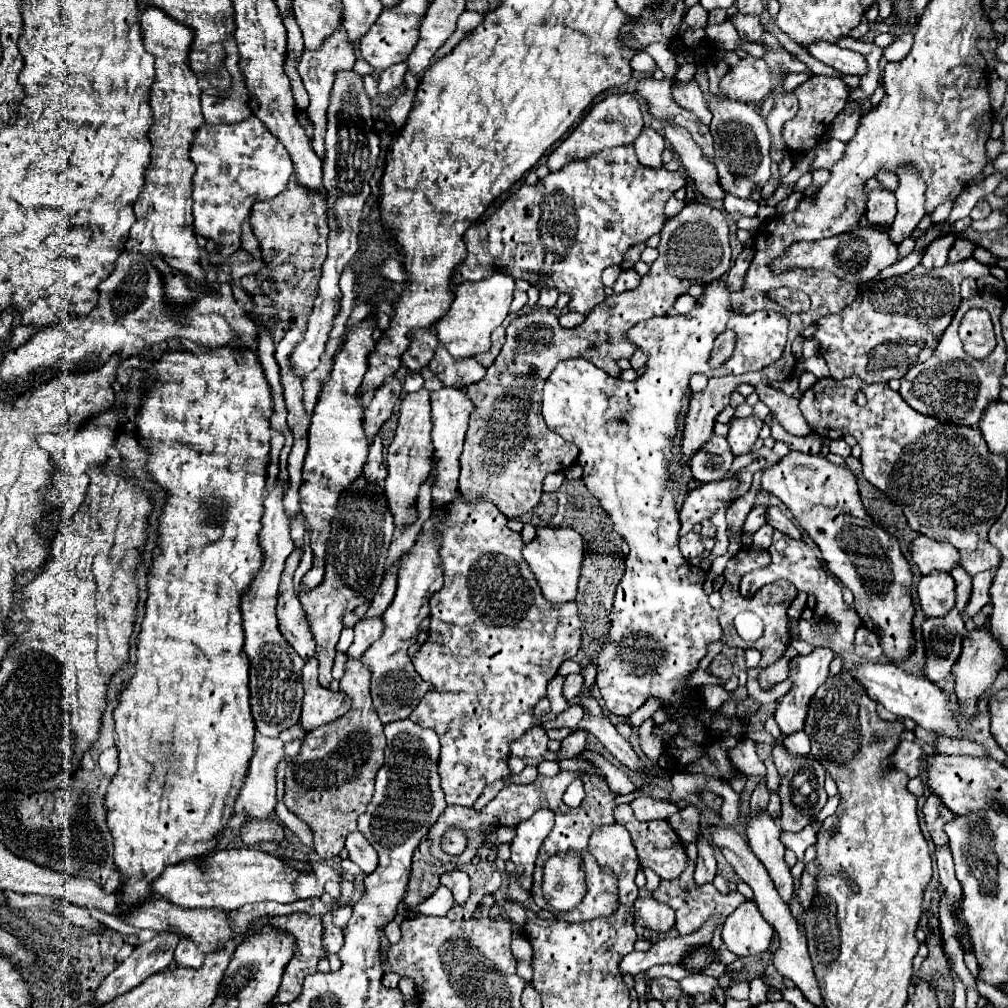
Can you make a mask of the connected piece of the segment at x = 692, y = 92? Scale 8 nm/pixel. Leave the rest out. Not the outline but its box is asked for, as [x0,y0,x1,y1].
[673,80,711,126]

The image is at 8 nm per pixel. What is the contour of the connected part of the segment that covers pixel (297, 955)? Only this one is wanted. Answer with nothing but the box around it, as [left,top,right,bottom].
[247,914,325,1004]

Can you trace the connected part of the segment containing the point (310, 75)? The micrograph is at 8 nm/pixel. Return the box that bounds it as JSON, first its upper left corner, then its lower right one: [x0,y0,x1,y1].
[299,26,357,160]

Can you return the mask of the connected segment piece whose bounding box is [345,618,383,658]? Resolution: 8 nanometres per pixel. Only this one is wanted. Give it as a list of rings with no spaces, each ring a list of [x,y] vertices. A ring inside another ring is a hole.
[[[371,618],[371,620],[359,620],[355,624],[355,640],[345,652],[347,658],[359,658],[363,652],[381,636],[383,632],[383,622],[381,618]]]

